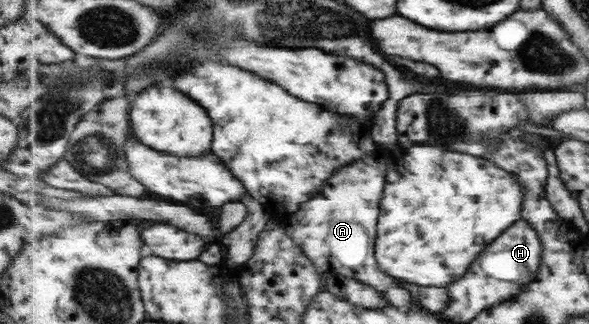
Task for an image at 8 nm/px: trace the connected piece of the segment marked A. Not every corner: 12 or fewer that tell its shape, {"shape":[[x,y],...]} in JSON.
{"shape":[[370,155],[285,216],[322,272],[376,287],[394,307],[412,294],[374,257],[386,165]]}

